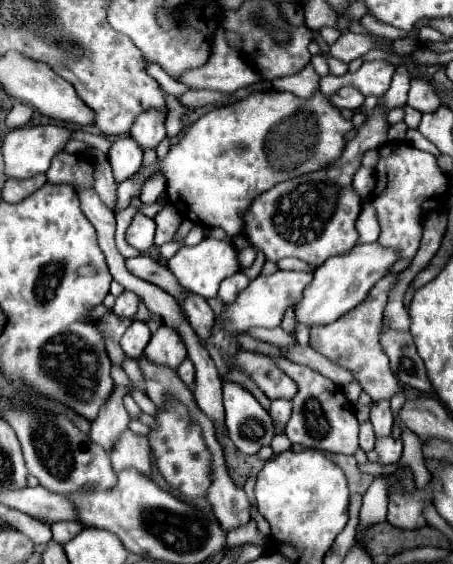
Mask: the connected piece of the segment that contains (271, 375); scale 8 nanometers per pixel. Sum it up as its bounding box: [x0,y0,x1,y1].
[233,352,297,400]

